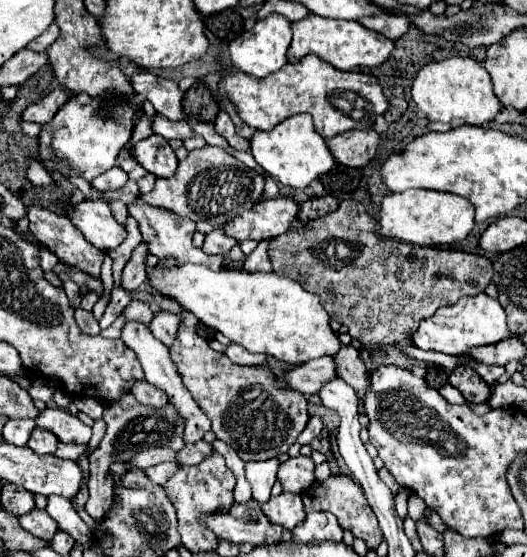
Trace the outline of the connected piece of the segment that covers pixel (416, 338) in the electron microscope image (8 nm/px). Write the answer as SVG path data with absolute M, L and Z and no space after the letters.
M485 293L473 295L473 297L461 297L457 303L439 307L433 317L423 319L419 329L411 335L411 341L415 347L423 351L439 351L439 353L449 353L449 355L459 355L467 353L471 347L479 345L493 345L509 337L507 329L507 319L505 311L499 305L497 299L491 299Z

